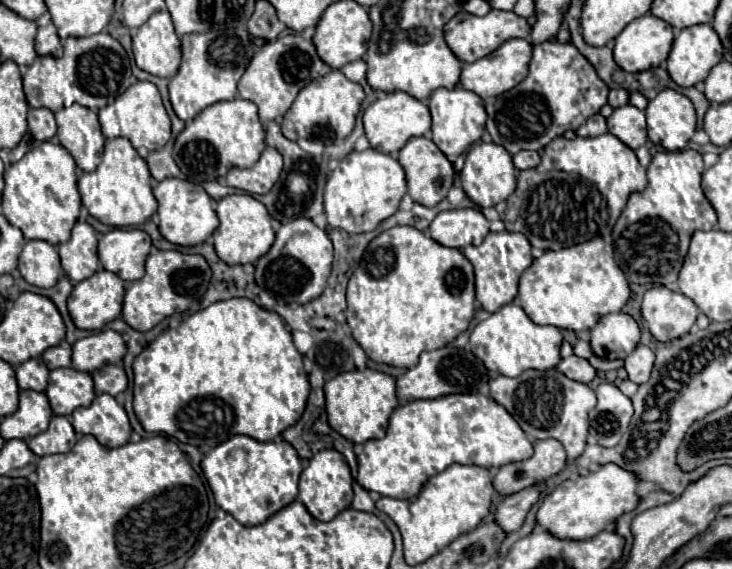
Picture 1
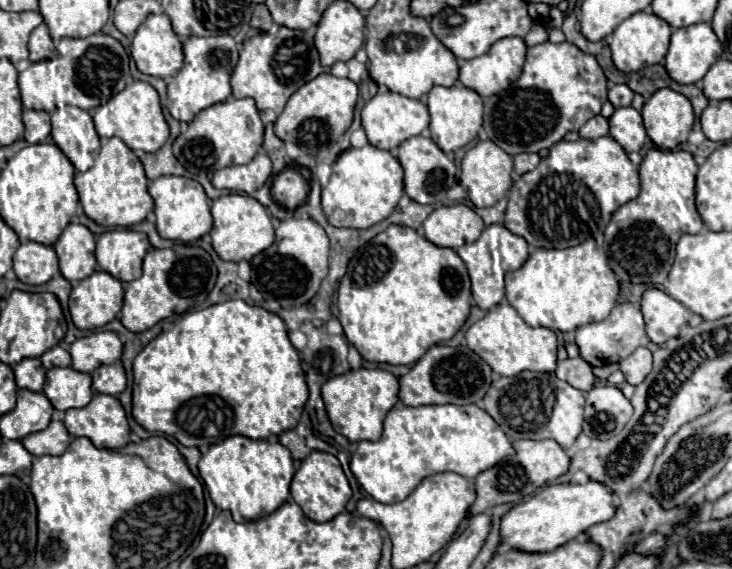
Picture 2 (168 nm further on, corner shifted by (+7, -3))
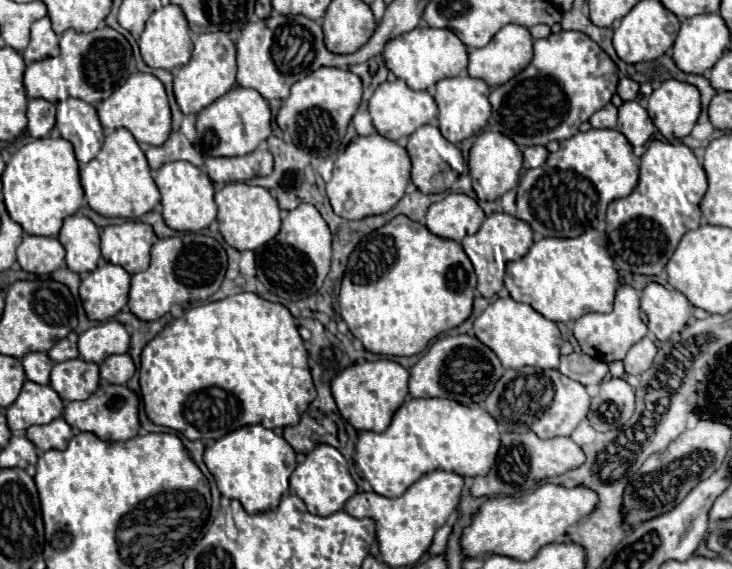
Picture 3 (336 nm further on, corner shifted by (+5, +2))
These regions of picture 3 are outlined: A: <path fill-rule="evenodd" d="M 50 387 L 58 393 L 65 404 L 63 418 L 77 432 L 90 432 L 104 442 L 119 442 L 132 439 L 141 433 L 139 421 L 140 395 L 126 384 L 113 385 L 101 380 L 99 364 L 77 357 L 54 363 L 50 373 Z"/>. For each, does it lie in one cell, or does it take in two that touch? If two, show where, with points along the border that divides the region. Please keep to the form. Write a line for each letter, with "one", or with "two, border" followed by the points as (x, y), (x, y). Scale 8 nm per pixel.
A: two, border (102, 381), (96, 390), (86, 398), (69, 400), (65, 404)

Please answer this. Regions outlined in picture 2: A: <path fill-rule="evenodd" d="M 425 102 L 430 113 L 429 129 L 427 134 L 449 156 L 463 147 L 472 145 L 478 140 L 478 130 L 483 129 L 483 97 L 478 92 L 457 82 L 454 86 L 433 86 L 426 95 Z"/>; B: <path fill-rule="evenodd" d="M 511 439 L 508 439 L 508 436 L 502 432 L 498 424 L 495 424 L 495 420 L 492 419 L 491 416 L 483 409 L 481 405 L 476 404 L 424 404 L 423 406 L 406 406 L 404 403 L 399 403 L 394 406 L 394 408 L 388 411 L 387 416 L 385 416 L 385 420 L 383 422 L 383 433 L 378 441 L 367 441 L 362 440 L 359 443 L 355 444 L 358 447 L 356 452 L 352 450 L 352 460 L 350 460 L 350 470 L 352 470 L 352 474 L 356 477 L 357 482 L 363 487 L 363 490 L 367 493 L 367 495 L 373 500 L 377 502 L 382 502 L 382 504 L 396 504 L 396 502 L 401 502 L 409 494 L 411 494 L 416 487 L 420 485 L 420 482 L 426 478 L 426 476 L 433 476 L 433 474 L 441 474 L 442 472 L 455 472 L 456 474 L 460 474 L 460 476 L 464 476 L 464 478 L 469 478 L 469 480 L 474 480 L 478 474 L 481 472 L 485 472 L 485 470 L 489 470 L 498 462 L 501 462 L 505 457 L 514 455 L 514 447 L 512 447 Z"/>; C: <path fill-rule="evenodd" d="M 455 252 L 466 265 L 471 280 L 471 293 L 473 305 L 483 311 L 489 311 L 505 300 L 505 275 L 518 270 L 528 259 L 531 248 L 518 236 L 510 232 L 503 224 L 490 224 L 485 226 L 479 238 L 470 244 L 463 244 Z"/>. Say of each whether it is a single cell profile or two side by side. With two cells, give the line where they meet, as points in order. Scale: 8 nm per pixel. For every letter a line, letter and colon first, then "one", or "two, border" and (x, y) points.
A: one
B: one
C: one

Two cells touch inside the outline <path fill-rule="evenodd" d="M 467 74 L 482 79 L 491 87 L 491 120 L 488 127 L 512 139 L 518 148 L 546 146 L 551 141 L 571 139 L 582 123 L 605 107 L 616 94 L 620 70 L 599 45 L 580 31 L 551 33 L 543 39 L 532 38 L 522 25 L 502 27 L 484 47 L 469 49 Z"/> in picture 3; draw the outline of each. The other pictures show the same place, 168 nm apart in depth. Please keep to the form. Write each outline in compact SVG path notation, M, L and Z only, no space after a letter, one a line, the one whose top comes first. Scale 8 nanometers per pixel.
M505 25L486 46L469 49L467 74L475 79L482 79L491 88L504 85L528 66L533 56L534 41L527 27Z
M561 30L536 39L528 66L504 85L491 88L489 101L492 109L488 127L512 139L518 148L546 146L551 141L571 139L579 132L580 125L589 121L592 114L605 107L616 94L619 74L620 70L605 51L580 31Z

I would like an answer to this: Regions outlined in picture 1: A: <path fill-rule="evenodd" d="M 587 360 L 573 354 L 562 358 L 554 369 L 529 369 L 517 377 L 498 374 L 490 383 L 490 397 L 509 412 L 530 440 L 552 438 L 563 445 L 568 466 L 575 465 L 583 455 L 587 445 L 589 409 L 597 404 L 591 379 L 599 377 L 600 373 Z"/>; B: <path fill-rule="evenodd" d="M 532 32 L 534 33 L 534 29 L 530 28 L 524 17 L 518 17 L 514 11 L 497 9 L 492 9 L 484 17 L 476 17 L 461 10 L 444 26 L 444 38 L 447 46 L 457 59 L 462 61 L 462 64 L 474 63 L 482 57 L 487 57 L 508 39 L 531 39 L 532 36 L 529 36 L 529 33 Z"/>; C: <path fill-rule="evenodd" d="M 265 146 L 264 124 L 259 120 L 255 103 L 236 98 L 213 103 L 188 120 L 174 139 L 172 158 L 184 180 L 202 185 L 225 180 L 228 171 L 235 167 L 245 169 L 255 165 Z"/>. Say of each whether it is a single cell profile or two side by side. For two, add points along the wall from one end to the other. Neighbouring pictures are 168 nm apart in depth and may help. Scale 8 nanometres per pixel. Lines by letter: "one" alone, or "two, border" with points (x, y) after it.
A: two, border (556, 367), (569, 378), (590, 384)
B: one
C: one

